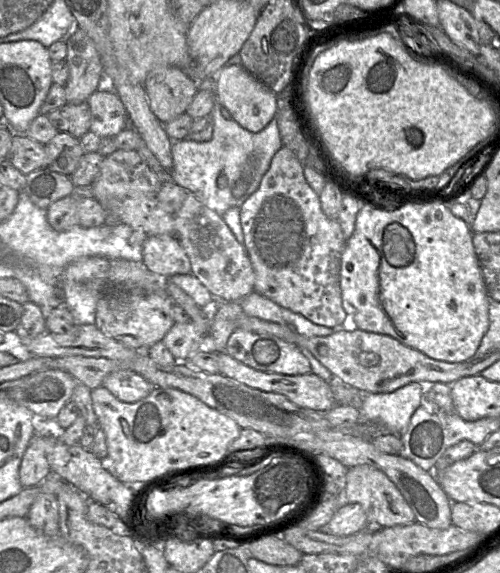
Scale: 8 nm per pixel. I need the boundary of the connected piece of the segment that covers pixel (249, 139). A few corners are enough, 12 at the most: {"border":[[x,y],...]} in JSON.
{"border":[[222,116],[205,142],[173,141],[169,179],[222,216],[258,189],[283,144]]}

